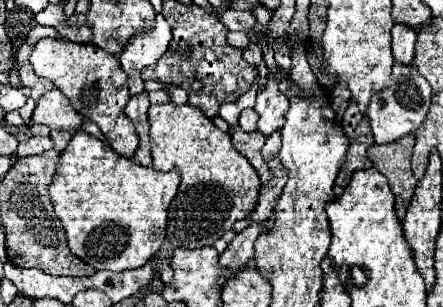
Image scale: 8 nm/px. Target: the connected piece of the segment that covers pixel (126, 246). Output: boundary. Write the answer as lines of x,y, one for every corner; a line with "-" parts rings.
83,130
61,152
49,196
75,256
95,270
123,272
145,266
165,240
167,208
177,194
179,172
157,172
135,164

